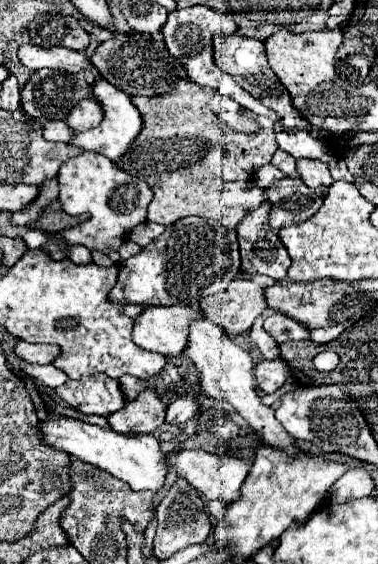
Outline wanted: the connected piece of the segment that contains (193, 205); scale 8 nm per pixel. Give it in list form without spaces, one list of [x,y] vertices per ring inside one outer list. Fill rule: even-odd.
[[[181,79],[169,95],[131,97],[143,115],[143,131],[137,135],[133,147],[123,155],[119,167],[129,173],[139,173],[139,177],[143,177],[143,181],[153,189],[155,197],[149,203],[147,221],[173,225],[183,217],[199,215],[215,219],[227,229],[235,229],[235,225],[245,217],[247,211],[243,207],[227,207],[217,201],[217,195],[225,183],[251,183],[255,171],[271,161],[277,151],[273,121],[261,117],[263,131],[255,137],[235,133],[207,107],[213,95],[213,89]]]

